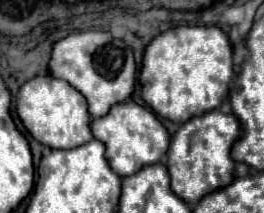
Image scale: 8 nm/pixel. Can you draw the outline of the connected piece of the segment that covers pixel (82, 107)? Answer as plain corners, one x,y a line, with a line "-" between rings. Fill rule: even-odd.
52,75
34,77
20,87
18,115
32,137
52,149
74,149
94,139
92,129
88,129
90,113
86,97
78,89
68,85
68,81
56,79

